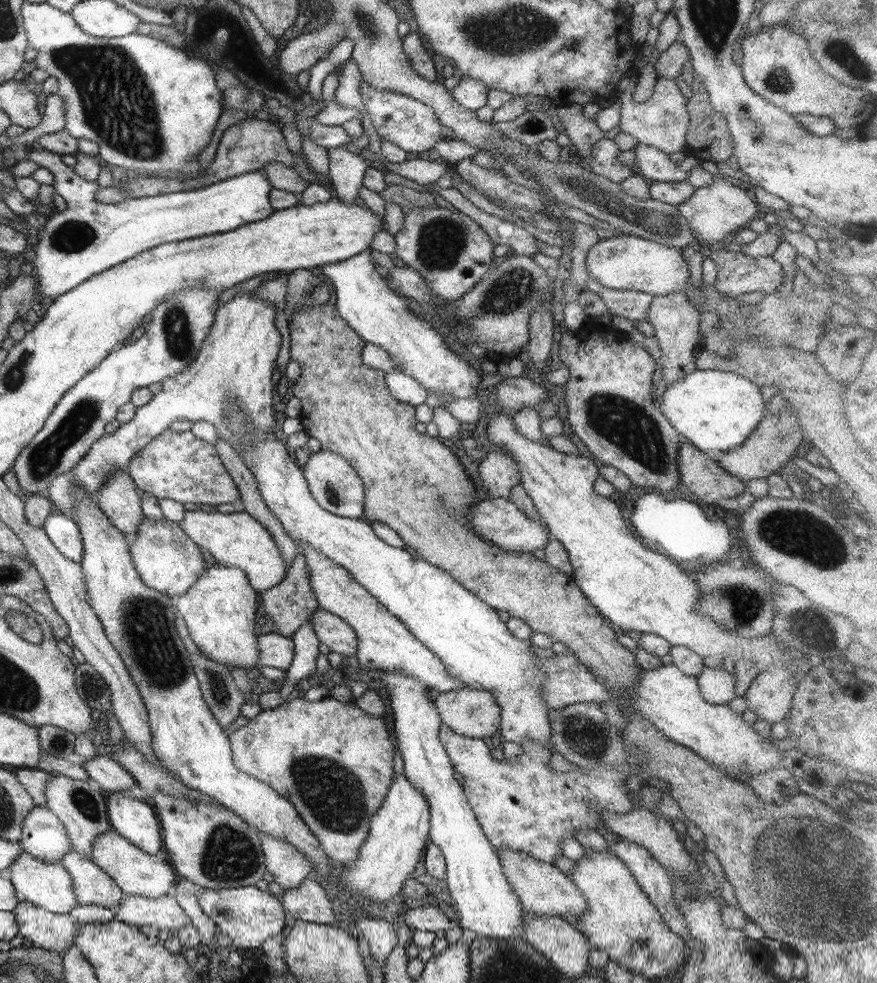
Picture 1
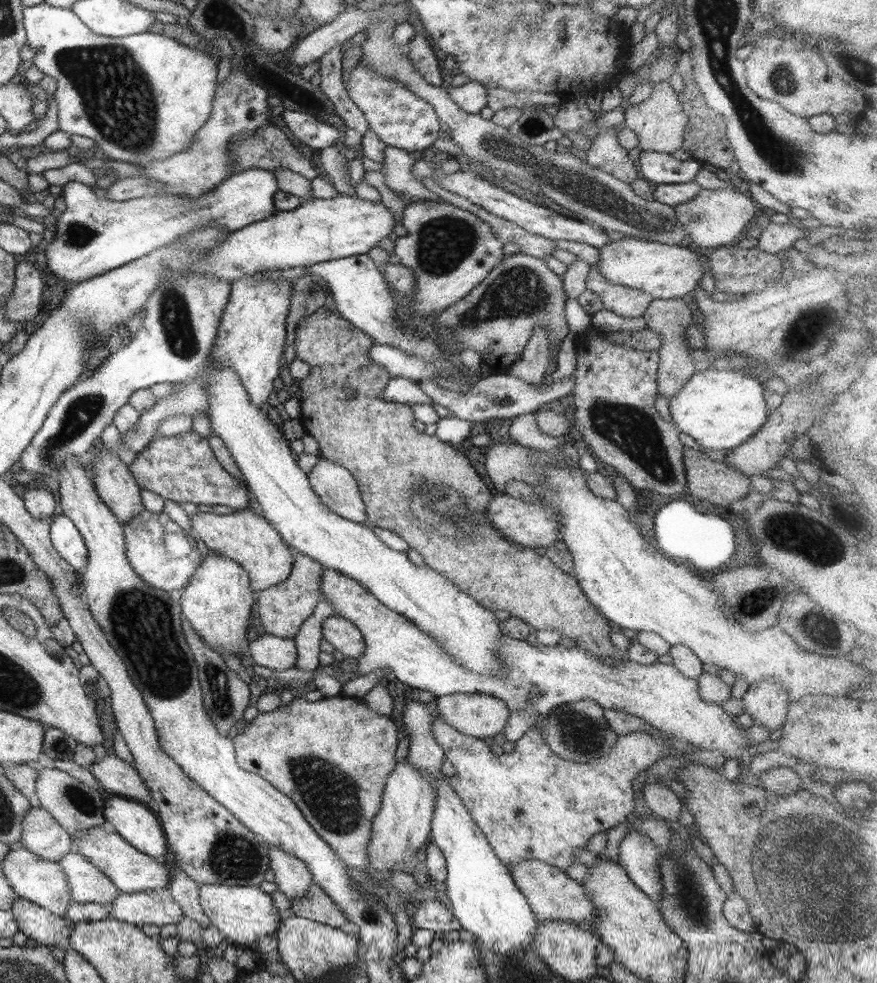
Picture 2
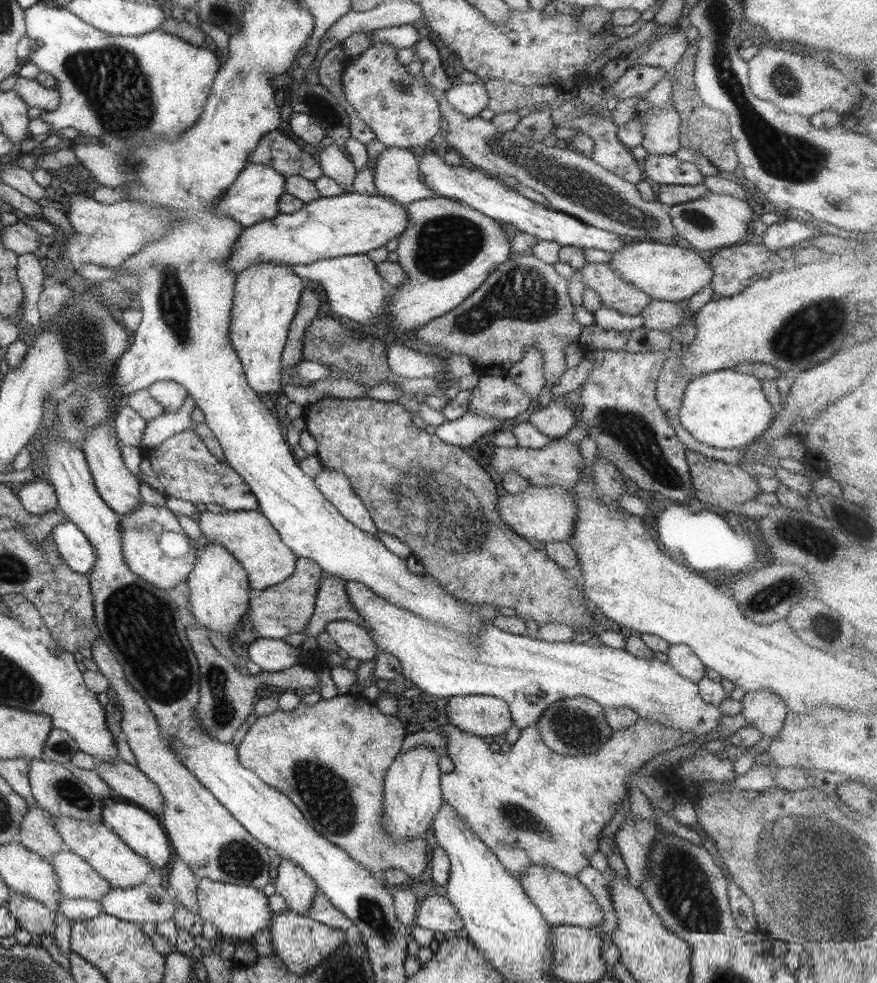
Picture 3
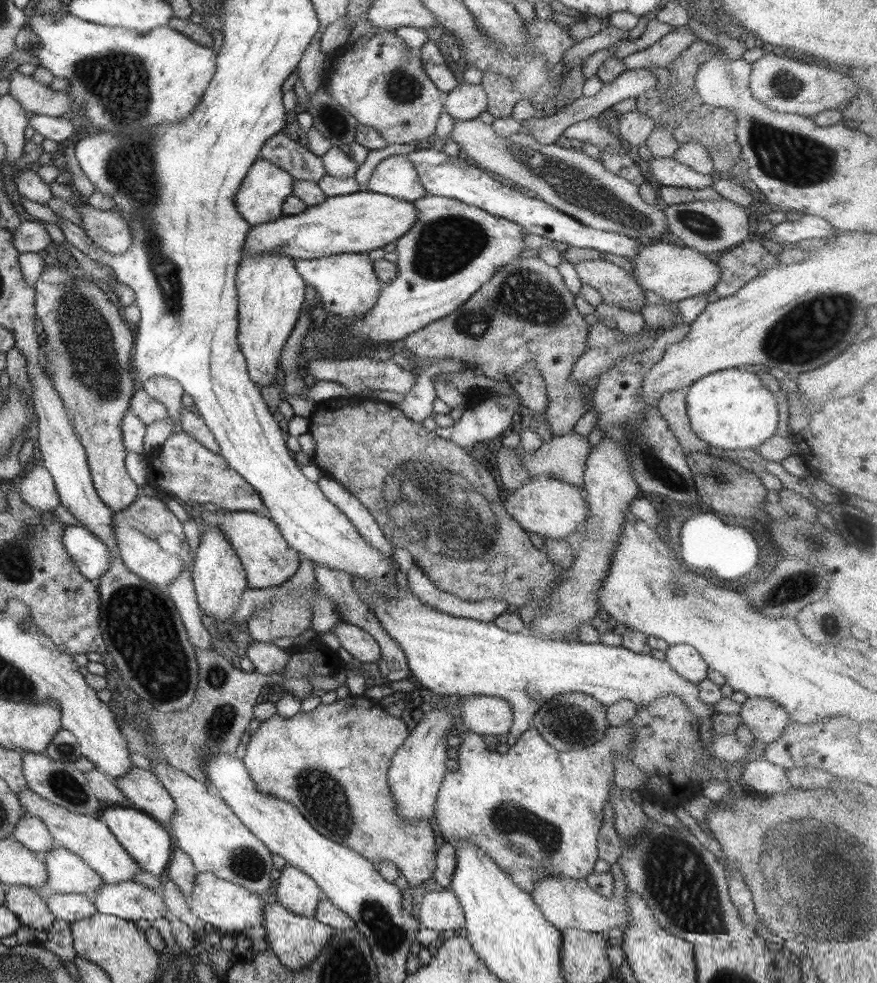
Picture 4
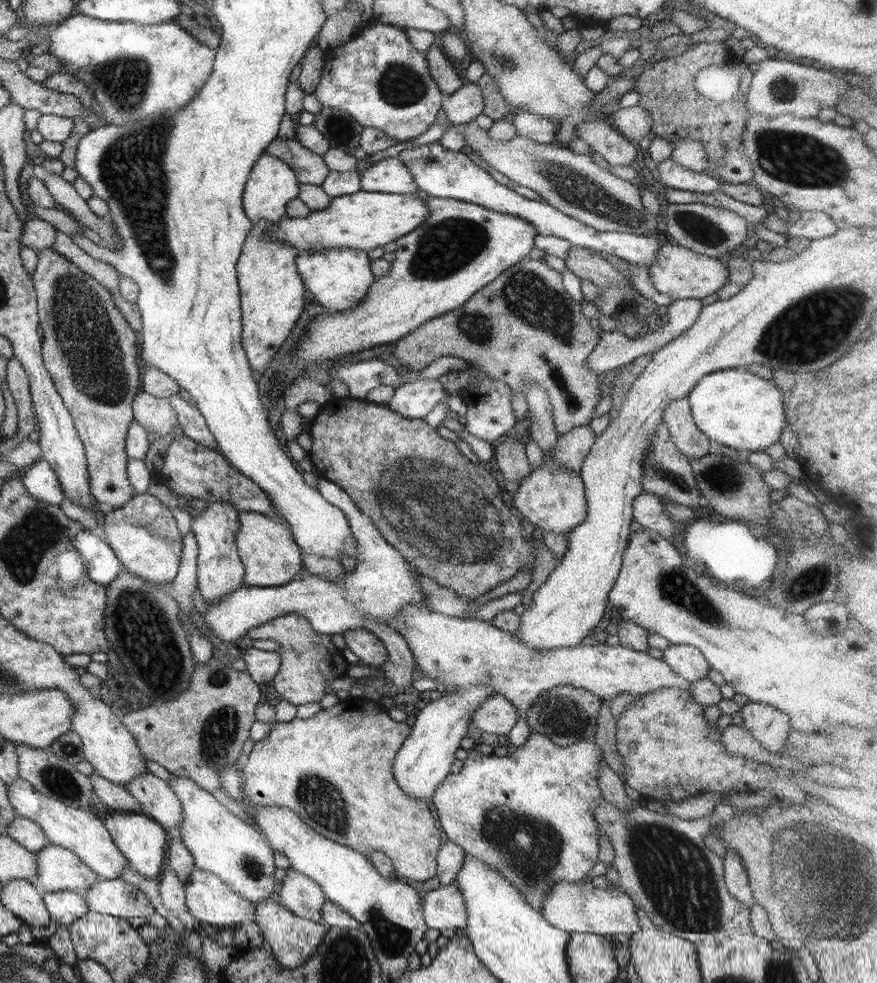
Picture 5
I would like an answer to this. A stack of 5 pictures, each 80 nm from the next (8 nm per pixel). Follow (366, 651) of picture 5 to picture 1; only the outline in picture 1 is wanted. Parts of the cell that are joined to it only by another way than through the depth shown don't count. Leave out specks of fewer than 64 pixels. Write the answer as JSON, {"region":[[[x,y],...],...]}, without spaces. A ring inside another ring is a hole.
{"region":[[[317,607],[310,616],[316,639],[331,652],[353,656],[356,654],[355,633],[338,616]]]}

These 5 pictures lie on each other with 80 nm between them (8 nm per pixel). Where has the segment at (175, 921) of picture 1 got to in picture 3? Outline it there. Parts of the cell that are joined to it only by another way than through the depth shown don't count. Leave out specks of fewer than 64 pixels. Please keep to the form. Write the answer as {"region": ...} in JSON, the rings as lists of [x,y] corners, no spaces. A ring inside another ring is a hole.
{"region":[[[161,885],[130,886],[129,888],[112,888],[103,899],[99,899],[101,913],[135,925],[146,922],[155,925],[172,920],[175,913],[173,896]]]}

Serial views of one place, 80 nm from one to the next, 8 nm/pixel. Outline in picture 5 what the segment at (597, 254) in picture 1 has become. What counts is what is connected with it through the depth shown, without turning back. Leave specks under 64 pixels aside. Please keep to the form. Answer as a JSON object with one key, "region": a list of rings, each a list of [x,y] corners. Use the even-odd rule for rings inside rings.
{"region":[[[671,244],[659,245],[659,248],[656,248],[652,263],[647,266],[647,272],[653,288],[659,294],[666,294],[674,301],[709,296],[723,286],[728,275],[725,265],[719,260]]]}

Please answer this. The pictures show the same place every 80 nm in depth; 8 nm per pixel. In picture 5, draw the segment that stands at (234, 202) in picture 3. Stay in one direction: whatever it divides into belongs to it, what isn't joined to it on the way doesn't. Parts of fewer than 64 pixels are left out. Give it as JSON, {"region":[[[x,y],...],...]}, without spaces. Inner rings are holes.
{"region":[[[261,153],[255,164],[252,164],[243,187],[241,206],[245,216],[252,224],[265,220],[271,223],[287,220],[285,205],[297,196],[298,184],[294,172],[281,159]]]}

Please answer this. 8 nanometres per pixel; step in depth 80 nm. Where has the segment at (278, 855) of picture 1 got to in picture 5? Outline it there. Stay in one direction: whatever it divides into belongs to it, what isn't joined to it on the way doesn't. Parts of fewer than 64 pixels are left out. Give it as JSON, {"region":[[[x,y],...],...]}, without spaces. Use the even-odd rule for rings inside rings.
{"region":[[[289,867],[278,882],[279,904],[298,918],[322,923],[321,906],[326,901],[320,886]]]}

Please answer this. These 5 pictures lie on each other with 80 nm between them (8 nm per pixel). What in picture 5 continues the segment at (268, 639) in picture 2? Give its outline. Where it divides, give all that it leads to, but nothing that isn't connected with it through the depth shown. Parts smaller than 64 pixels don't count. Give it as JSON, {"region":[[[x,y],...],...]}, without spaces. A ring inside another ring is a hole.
{"region":[[[250,647],[244,651],[245,672],[257,683],[269,683],[279,670],[281,659],[275,651]]]}

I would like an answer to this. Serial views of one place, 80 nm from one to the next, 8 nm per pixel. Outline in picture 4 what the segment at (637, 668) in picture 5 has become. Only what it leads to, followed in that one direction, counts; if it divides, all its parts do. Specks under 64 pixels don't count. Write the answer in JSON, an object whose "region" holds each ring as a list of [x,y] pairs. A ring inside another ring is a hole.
{"region":[[[355,577],[353,590],[367,605],[368,611],[377,619],[385,634],[397,643],[401,649],[409,672],[419,682],[421,688],[431,690],[438,696],[469,697],[493,696],[505,700],[512,712],[512,725],[508,730],[517,738],[532,724],[533,715],[551,698],[566,692],[580,692],[591,696],[596,702],[607,708],[618,701],[628,700],[636,707],[647,706],[652,700],[670,694],[676,696],[687,711],[697,719],[698,724],[707,720],[714,713],[714,705],[702,703],[698,697],[698,686],[681,678],[667,662],[657,660],[650,654],[635,654],[626,648],[603,645],[599,642],[586,643],[581,639],[575,641],[556,641],[536,637],[525,631],[519,633],[505,632],[493,623],[477,622],[467,618],[457,618],[436,611],[423,605],[410,591],[401,598],[382,599],[366,589],[364,580]]]}

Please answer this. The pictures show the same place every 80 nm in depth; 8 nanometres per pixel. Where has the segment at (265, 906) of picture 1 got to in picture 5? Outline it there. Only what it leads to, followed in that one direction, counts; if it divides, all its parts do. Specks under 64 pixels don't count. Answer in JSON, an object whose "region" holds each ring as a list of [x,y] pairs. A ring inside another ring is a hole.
{"region":[[[194,868],[188,882],[184,885],[184,893],[188,912],[202,925],[210,925],[218,929],[237,929],[246,920],[247,922],[255,921],[255,914],[253,914],[255,903],[241,898],[239,893],[233,892],[229,886],[211,872]]]}

